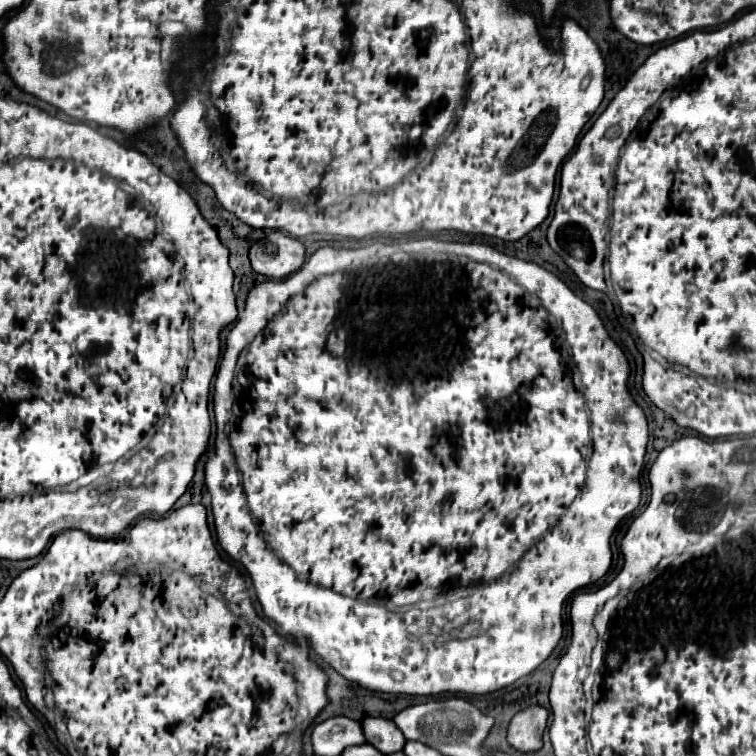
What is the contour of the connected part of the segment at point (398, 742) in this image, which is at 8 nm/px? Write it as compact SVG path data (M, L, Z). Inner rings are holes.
M363 718L361 722L363 726L363 734L365 734L365 740L369 744L373 744L379 752L383 754L393 754L393 752L399 752L403 748L403 734L401 730L395 726L395 722L387 720L387 718Z

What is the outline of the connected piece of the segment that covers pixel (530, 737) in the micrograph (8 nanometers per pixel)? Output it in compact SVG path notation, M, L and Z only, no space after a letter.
M539 704L519 710L509 724L509 734L507 734L509 744L521 752L539 750L543 746L541 736L547 728L547 718L549 718L549 710Z

